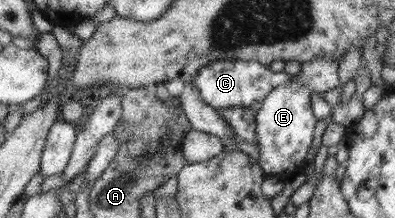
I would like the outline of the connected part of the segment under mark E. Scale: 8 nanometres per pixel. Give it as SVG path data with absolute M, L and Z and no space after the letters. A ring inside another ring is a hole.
M320 56L302 63L301 70L294 75L290 83L280 84L262 100L261 108L256 112L256 137L258 138L258 163L265 176L274 176L286 183L297 174L304 174L307 152L318 119L314 115L311 92L323 93L342 87L339 82L338 62L335 56Z

